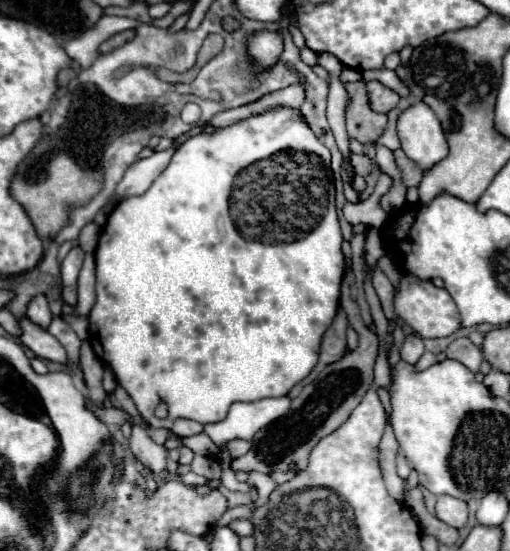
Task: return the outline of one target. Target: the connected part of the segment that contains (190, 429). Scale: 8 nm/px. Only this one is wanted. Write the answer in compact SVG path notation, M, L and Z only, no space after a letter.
M178 418L178 420L174 420L172 432L174 432L176 436L180 436L180 438L186 438L186 436L194 436L194 434L200 434L200 432L202 432L202 424L200 424L200 422L194 422L194 420Z

